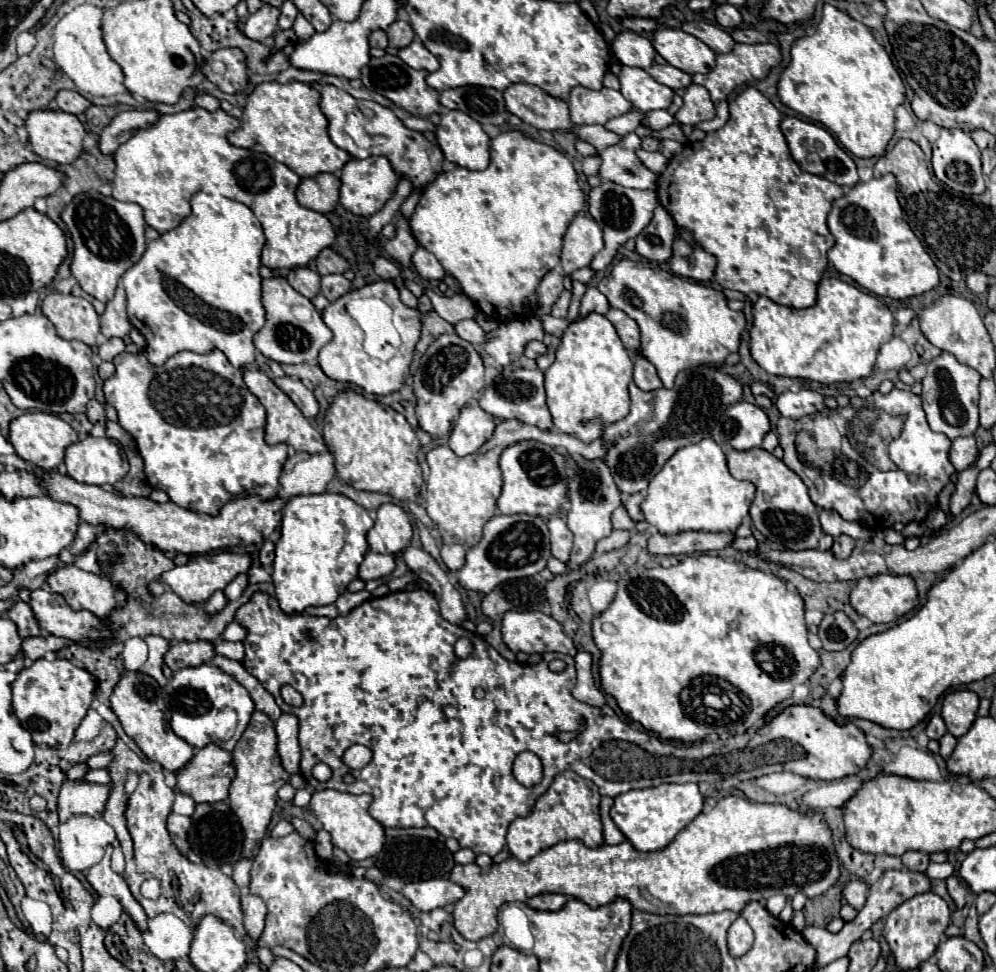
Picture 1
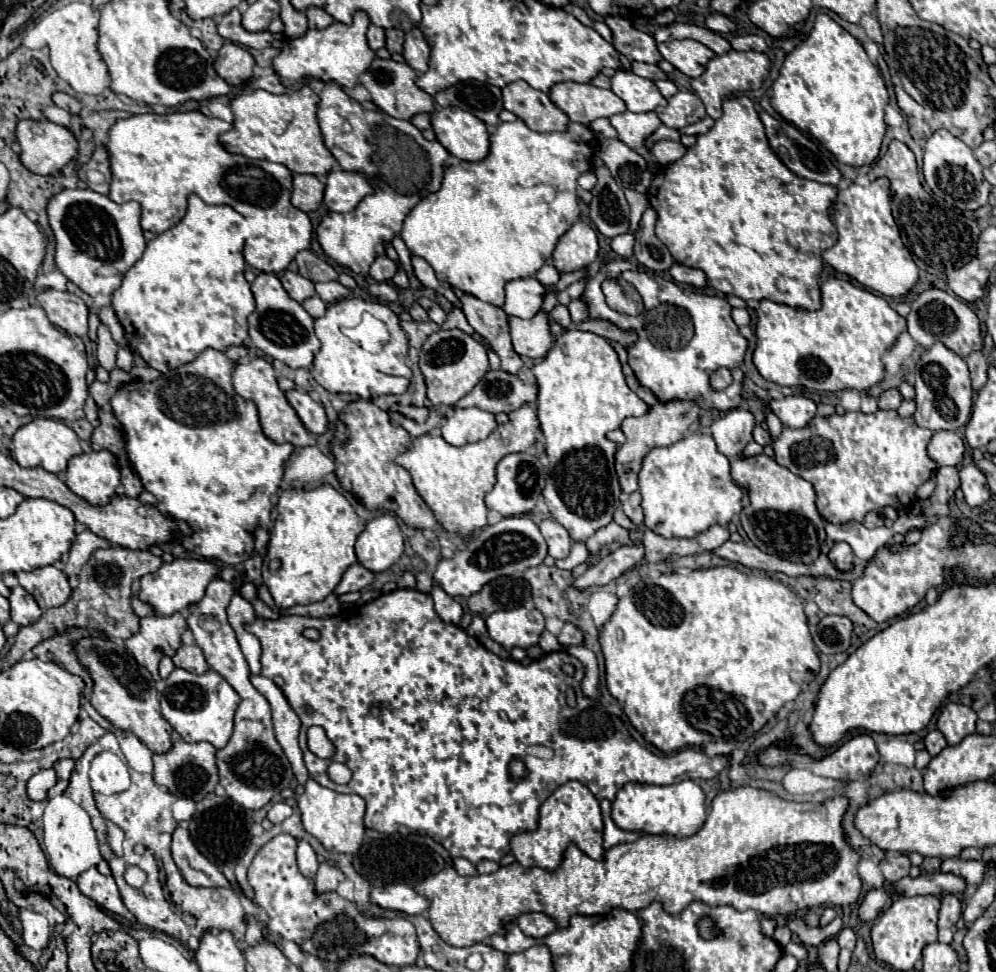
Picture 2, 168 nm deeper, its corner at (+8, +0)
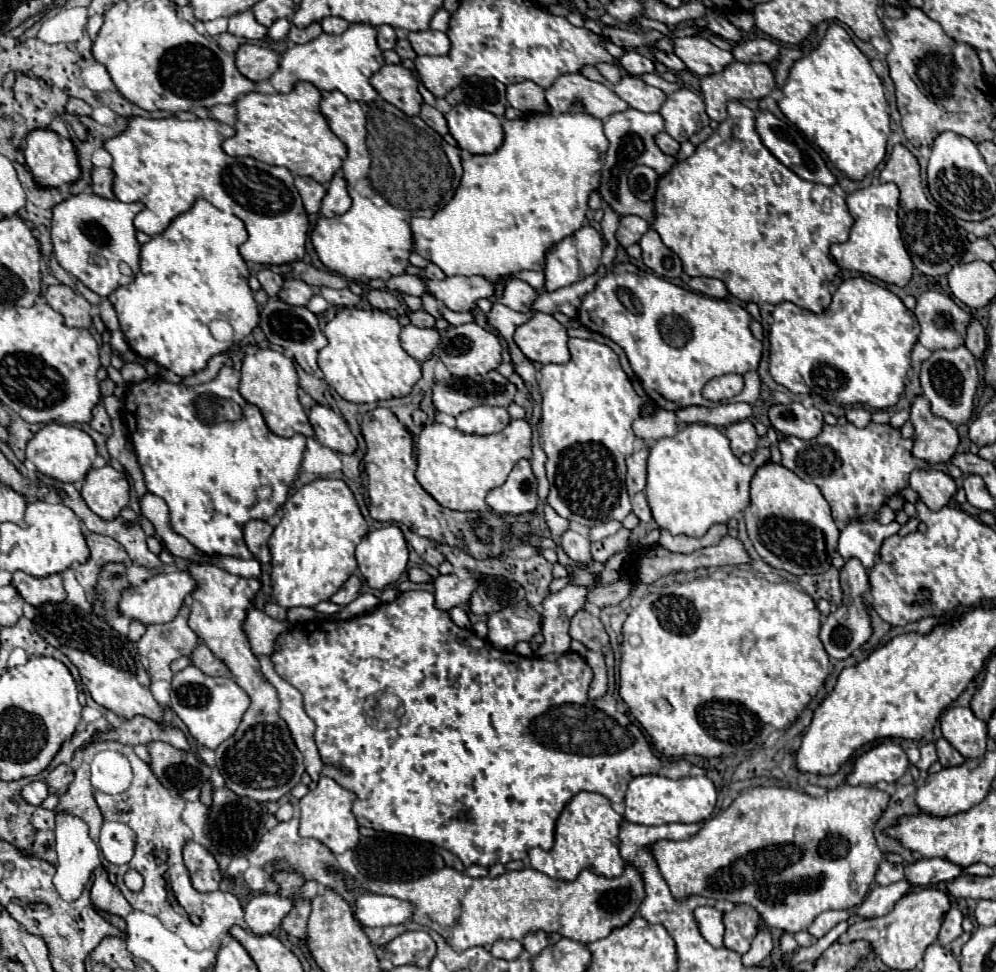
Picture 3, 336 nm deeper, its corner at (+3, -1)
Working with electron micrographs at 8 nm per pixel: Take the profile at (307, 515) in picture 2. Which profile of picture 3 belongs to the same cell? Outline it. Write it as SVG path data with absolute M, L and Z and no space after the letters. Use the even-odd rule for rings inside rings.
M317 479L309 485L303 485L295 495L287 499L287 503L283 505L283 511L285 515L269 539L269 549L273 555L271 559L273 595L277 603L285 609L313 607L321 601L327 601L355 573L357 569L355 547L359 545L361 537L367 535L369 525L363 519L351 489L341 479Z

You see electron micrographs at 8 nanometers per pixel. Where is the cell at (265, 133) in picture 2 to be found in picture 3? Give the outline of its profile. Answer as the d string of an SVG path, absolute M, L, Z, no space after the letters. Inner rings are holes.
M297 81L293 91L287 95L263 95L251 91L239 97L235 101L235 137L223 143L223 151L233 157L249 155L267 165L285 167L293 175L307 175L319 183L329 183L333 175L341 169L347 157L347 147L329 129L329 123L319 109L319 101L319 89L307 81Z

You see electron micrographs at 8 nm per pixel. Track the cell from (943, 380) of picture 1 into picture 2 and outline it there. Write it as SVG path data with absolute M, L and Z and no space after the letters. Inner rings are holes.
M934 344L916 364L916 424L930 428L932 432L940 430L958 430L966 426L972 414L972 386L970 372L966 362L950 352L944 344Z

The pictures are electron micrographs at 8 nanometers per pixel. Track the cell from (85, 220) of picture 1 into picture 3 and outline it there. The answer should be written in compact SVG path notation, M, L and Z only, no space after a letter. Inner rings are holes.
M79 193L61 201L61 205L55 205L51 219L55 259L85 287L101 297L109 297L117 287L133 281L139 269L141 245L135 239L133 219L143 209L145 205L141 203L121 203L117 199L103 199L95 193ZM121 263L129 265L129 275L121 273Z

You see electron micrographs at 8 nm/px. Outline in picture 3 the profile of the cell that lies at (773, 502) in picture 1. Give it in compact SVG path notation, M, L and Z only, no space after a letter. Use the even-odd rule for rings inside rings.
M767 461L751 479L751 503L743 515L753 547L771 567L793 575L825 573L831 567L839 529L817 485L805 483L783 465Z

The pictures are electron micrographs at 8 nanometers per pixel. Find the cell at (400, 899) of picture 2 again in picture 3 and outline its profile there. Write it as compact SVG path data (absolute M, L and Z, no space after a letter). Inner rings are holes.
M363 893L357 897L353 915L361 927L387 927L399 925L411 919L413 907L407 901L395 897L377 897L373 893Z

